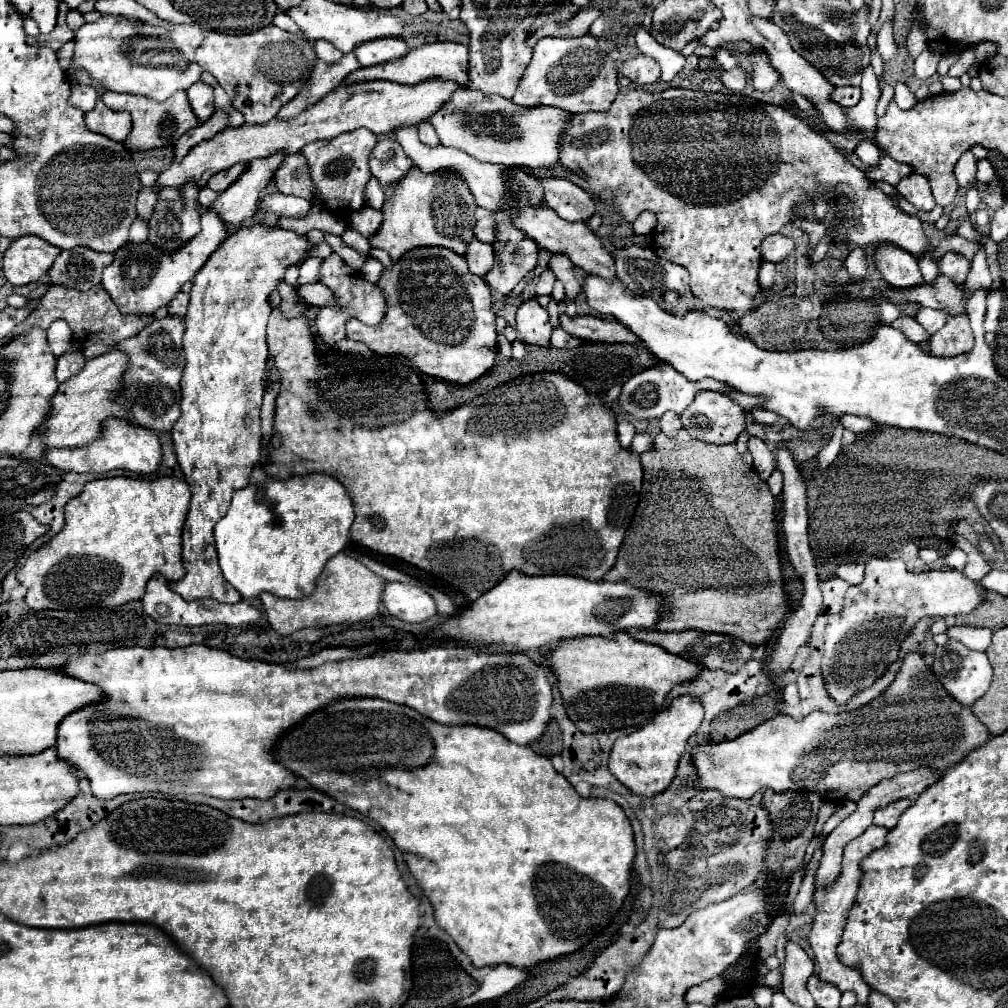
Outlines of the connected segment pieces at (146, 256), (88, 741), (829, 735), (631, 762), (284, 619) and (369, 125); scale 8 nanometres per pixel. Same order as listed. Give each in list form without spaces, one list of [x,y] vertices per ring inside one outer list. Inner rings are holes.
[[[207,212],[201,218],[201,226],[203,226],[201,232],[175,254],[165,254],[153,248],[149,242],[143,244],[127,242],[123,248],[115,252],[113,264],[103,270],[101,286],[107,290],[107,294],[113,298],[113,302],[119,306],[123,314],[143,316],[143,314],[153,314],[161,306],[167,306],[179,292],[179,288],[185,282],[193,280],[193,276],[201,270],[201,266],[209,260],[209,256],[217,250],[217,246],[227,236],[239,230],[237,226],[225,226],[221,218],[213,212]]]
[[[187,646],[187,648],[115,648],[107,650],[103,654],[89,654],[81,658],[73,658],[65,668],[65,674],[73,678],[81,678],[85,682],[93,682],[101,686],[107,692],[107,700],[99,704],[85,706],[73,714],[69,714],[59,724],[59,738],[57,738],[57,752],[59,760],[65,760],[75,770],[83,772],[87,780],[91,782],[91,792],[99,800],[115,798],[121,794],[141,794],[141,792],[159,792],[159,794],[205,794],[225,800],[237,800],[237,798],[257,798],[257,800],[269,800],[279,790],[291,790],[297,786],[297,776],[283,764],[279,764],[273,756],[273,744],[281,738],[281,732],[289,732],[297,720],[309,716],[309,712],[317,712],[317,708],[325,708],[325,704],[331,704],[333,700],[345,700],[345,698],[379,698],[395,704],[403,704],[409,708],[415,708],[423,716],[443,722],[443,724],[473,724],[473,726],[487,726],[503,736],[507,736],[511,742],[517,744],[531,744],[537,742],[549,720],[551,720],[551,686],[547,680],[547,668],[533,664],[525,654],[479,654],[471,648],[421,648],[411,652],[385,652],[381,656],[369,656],[369,658],[357,658],[357,660],[341,660],[341,662],[325,662],[319,668],[313,670],[297,670],[297,668],[285,668],[283,664],[267,664],[259,660],[241,660],[231,656],[225,650],[219,648],[207,648],[207,646]]]
[[[907,654],[895,682],[871,706],[847,714],[813,712],[801,722],[793,720],[791,716],[775,716],[735,740],[695,746],[691,750],[691,760],[697,772],[695,788],[719,790],[727,798],[741,800],[747,800],[755,792],[767,788],[773,788],[775,792],[809,790],[823,796],[825,802],[839,804],[843,800],[857,802],[873,784],[879,784],[881,780],[893,778],[901,772],[917,770],[919,766],[929,766],[933,770],[945,772],[947,768],[961,762],[973,748],[985,744],[989,738],[989,730],[973,716],[969,708],[961,708],[955,700],[947,696],[933,672],[921,670],[921,654]]]
[[[679,696],[671,700],[655,720],[629,736],[617,738],[609,756],[609,770],[637,796],[649,798],[661,794],[673,782],[679,758],[685,752],[689,736],[699,728],[703,714],[703,704],[695,696]]]
[[[339,552],[329,560],[325,572],[321,572],[321,580],[313,596],[305,596],[305,600],[277,600],[277,596],[261,596],[263,610],[271,628],[283,636],[289,636],[301,628],[317,628],[317,626],[331,626],[331,624],[359,624],[367,622],[377,616],[377,608],[381,604],[385,582],[375,576],[367,566],[359,560],[345,556]]]
[[[373,80],[373,84],[353,84],[353,88],[337,86],[317,104],[305,108],[301,116],[293,116],[293,120],[273,118],[267,124],[243,124],[241,128],[225,128],[215,138],[193,146],[181,162],[171,164],[159,175],[153,188],[143,188],[137,196],[137,216],[149,220],[157,204],[157,190],[160,184],[166,187],[180,187],[181,184],[195,182],[199,188],[205,188],[207,180],[215,172],[231,168],[237,162],[251,162],[255,158],[273,156],[273,152],[295,154],[305,144],[317,140],[333,140],[335,136],[361,126],[371,130],[373,134],[387,134],[403,124],[419,124],[425,118],[429,118],[439,106],[443,106],[451,98],[455,88],[455,82],[443,80],[427,80],[415,86],[403,86],[387,80]]]

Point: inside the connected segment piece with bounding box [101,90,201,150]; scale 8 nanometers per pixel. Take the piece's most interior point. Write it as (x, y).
(156, 124)

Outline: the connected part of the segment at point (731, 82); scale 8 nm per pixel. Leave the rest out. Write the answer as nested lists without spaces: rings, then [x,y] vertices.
[[[733,68],[733,70],[723,72],[721,82],[723,82],[723,86],[725,86],[727,90],[731,90],[731,92],[741,92],[741,90],[745,88],[745,84],[747,84],[747,74],[745,74],[741,68]]]

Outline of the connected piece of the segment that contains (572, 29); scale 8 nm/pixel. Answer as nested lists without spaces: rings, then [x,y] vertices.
[[[593,6],[581,8],[581,12],[577,16],[571,18],[571,22],[567,24],[555,24],[555,22],[547,22],[539,32],[533,32],[527,40],[527,44],[533,48],[535,42],[543,36],[571,36],[571,38],[579,38],[585,36],[589,32],[589,24],[593,24],[593,20],[599,16],[599,10]]]

